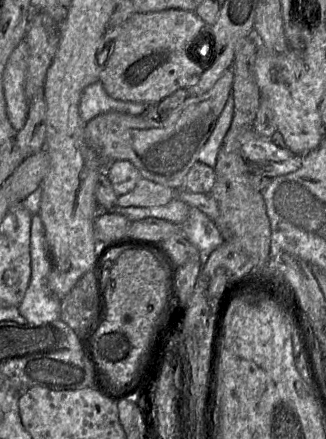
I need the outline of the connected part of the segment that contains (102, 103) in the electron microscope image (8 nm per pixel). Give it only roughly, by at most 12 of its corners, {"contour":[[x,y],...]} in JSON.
{"contour":[[100,81],[82,92],[79,112],[87,123],[117,111],[141,115],[148,104],[108,95]]}

